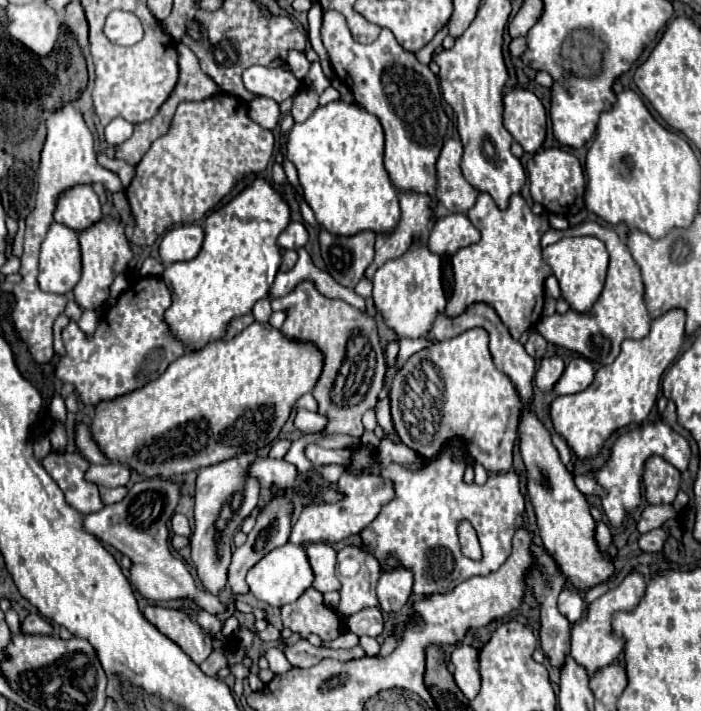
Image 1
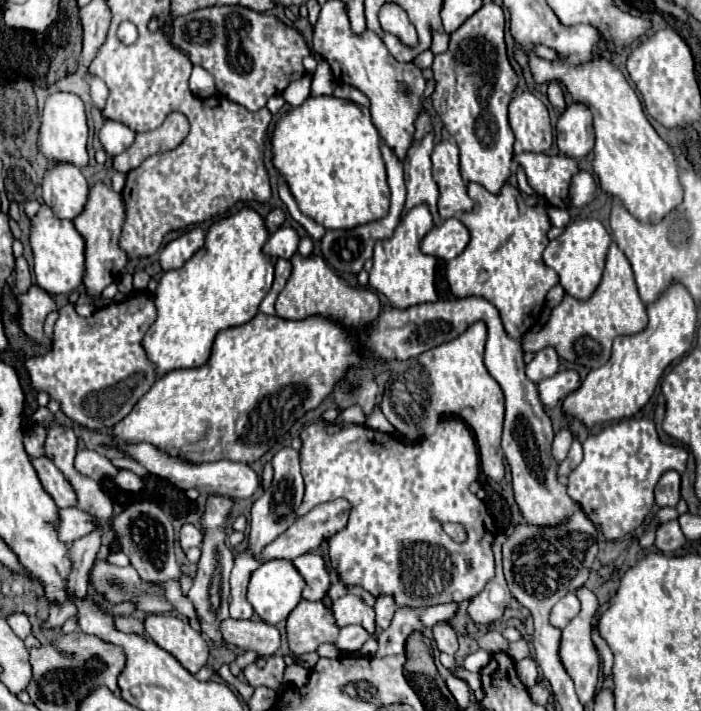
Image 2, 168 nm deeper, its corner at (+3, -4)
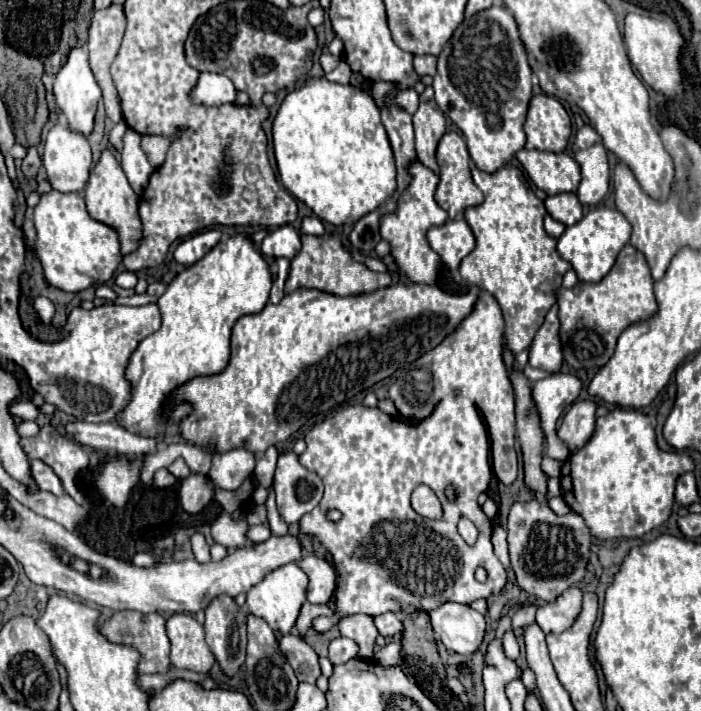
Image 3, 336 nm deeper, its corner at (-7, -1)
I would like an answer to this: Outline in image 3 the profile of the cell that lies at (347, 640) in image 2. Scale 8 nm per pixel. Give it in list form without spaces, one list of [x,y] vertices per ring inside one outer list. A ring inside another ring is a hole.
[[[340,636],[340,638],[336,638],[336,640],[330,642],[330,654],[328,654],[328,658],[330,658],[332,664],[344,664],[344,662],[356,658],[356,654],[358,654],[358,646],[350,638],[342,638]]]

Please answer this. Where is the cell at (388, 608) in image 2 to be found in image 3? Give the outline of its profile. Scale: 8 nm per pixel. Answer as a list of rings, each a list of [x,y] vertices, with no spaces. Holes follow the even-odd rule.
[[[392,612],[376,616],[374,624],[378,628],[378,634],[384,636],[384,638],[392,638],[392,636],[396,636],[396,634],[402,632],[402,620],[400,620],[400,616],[396,616]]]

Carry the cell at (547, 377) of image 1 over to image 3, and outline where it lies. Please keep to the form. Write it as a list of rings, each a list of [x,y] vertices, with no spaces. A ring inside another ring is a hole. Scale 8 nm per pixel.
[[[556,306],[546,314],[544,324],[536,332],[530,348],[528,348],[528,364],[532,368],[542,368],[548,372],[558,372],[562,366],[562,348],[558,338],[560,322]]]

